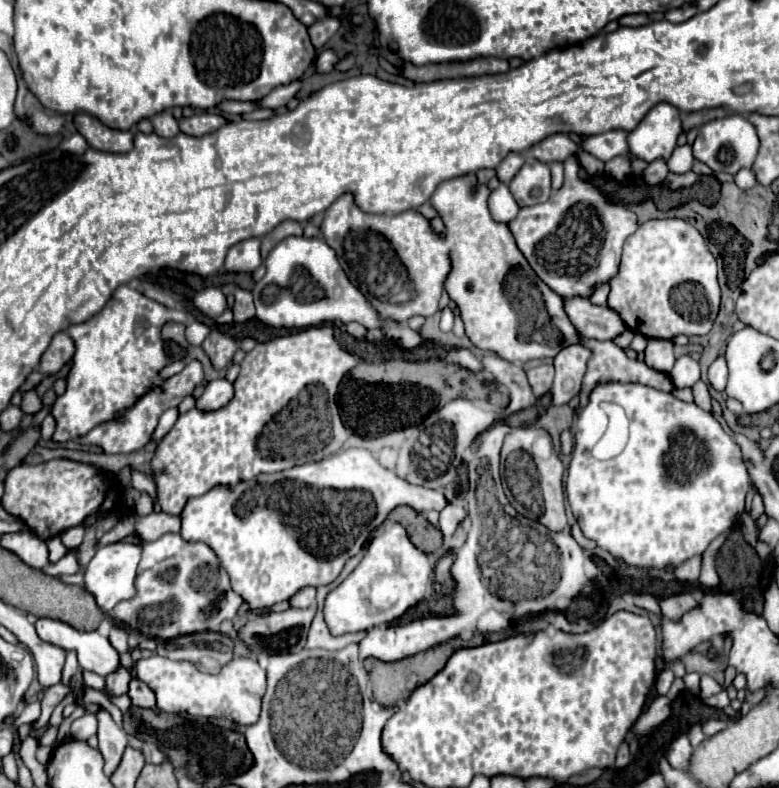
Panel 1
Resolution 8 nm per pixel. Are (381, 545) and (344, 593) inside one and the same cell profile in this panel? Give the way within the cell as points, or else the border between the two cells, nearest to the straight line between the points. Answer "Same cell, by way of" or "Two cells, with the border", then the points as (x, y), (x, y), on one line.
Same cell, by way of (371, 572)

